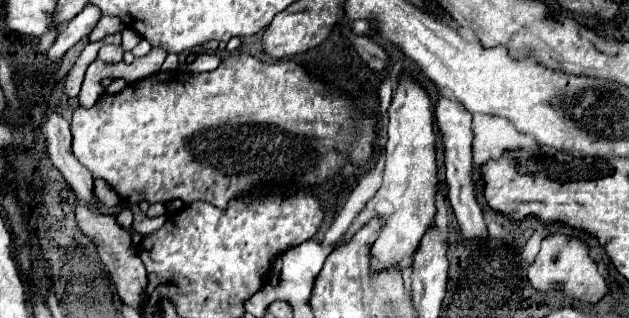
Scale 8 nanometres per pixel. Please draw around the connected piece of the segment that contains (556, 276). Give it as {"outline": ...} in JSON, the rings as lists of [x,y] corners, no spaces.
{"outline":[[[563,232],[549,234],[541,242],[541,250],[535,262],[529,266],[529,282],[537,290],[563,290],[565,294],[581,300],[581,302],[599,302],[607,292],[607,282],[597,272],[595,260],[589,256],[589,246],[585,240],[567,236]]]}

